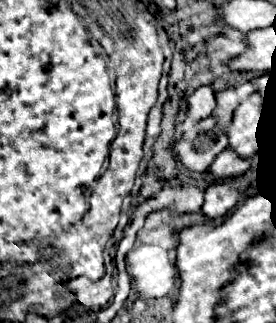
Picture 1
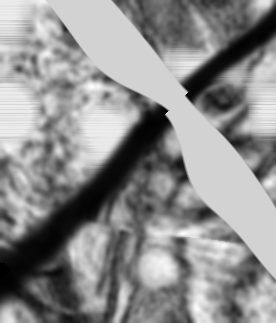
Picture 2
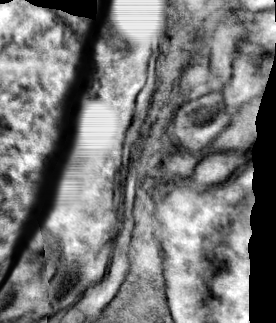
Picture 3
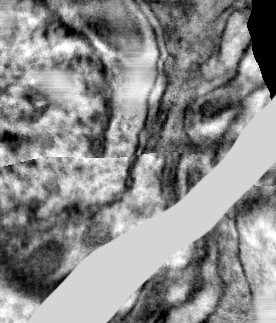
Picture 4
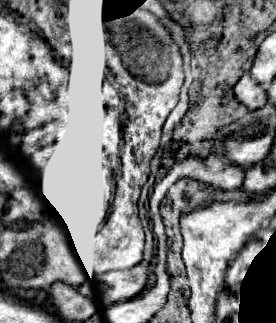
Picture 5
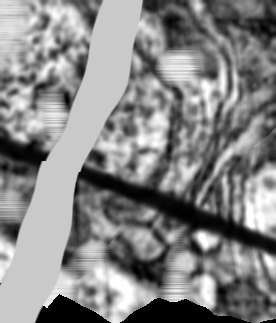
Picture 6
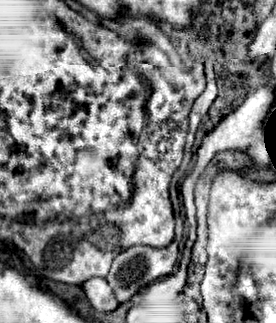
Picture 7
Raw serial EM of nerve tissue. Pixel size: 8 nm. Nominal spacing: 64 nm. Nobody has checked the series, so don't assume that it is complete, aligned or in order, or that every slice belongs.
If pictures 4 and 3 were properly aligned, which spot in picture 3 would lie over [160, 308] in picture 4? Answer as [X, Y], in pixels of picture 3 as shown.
[81, 282]

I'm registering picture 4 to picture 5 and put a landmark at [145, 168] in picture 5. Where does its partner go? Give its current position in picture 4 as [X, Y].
[133, 140]

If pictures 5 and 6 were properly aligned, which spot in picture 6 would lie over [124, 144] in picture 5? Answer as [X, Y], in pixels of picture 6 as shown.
[177, 145]

